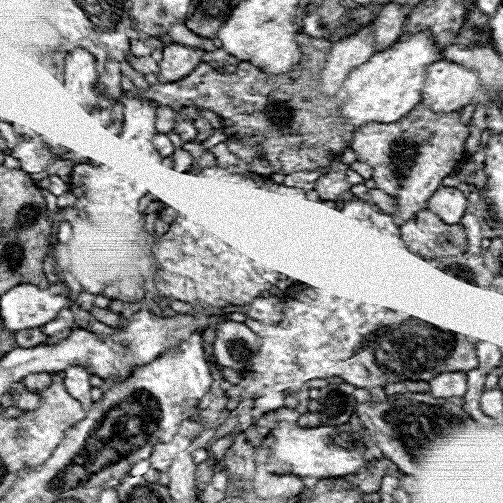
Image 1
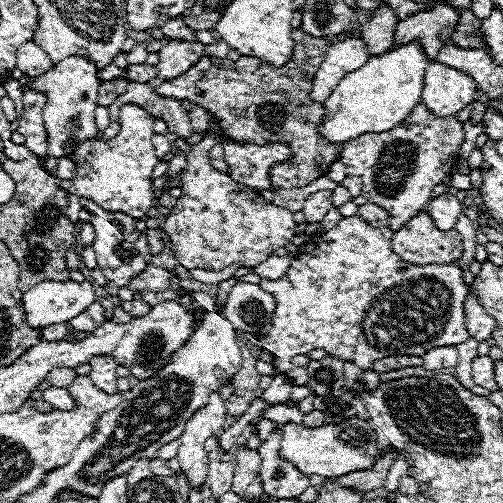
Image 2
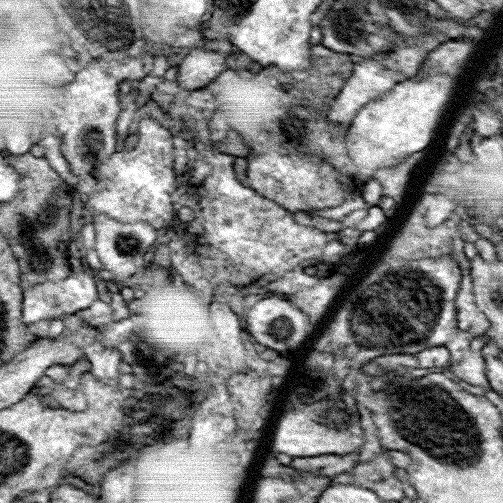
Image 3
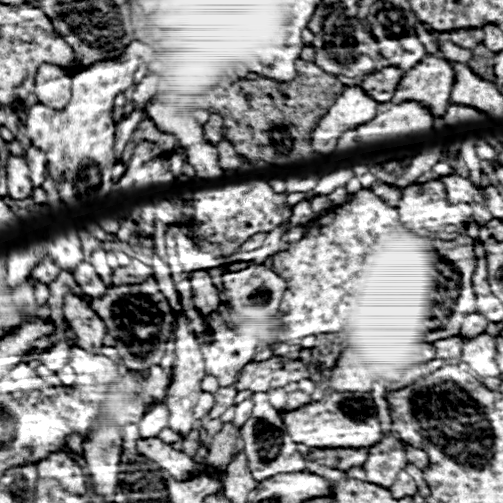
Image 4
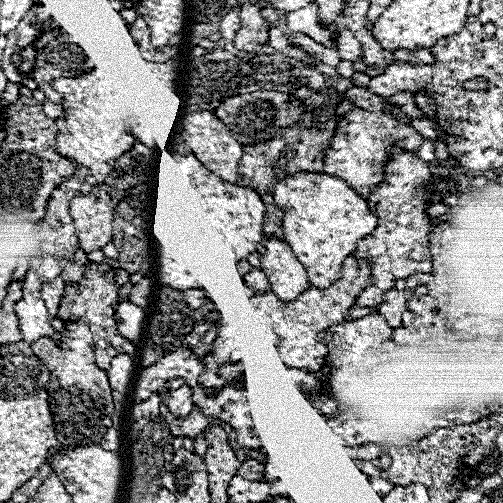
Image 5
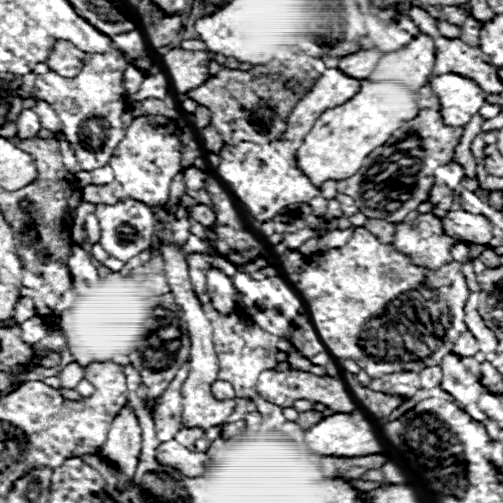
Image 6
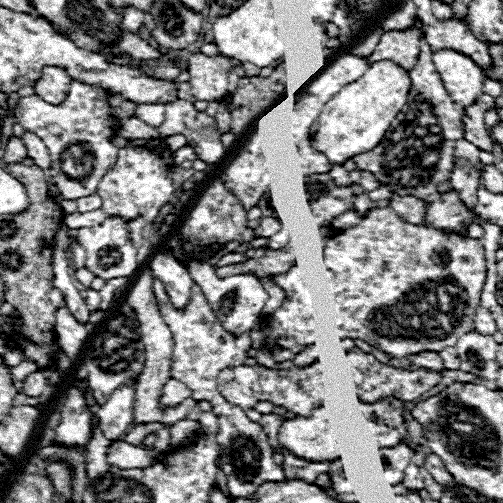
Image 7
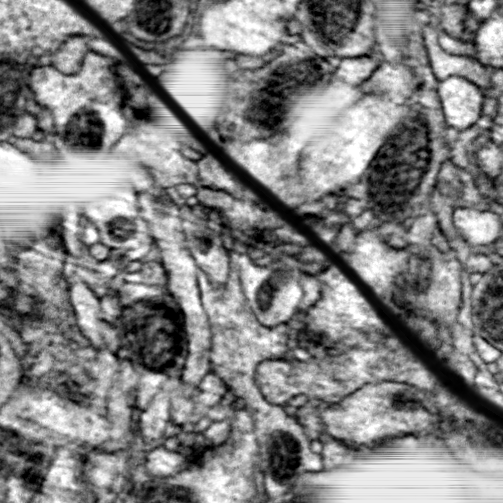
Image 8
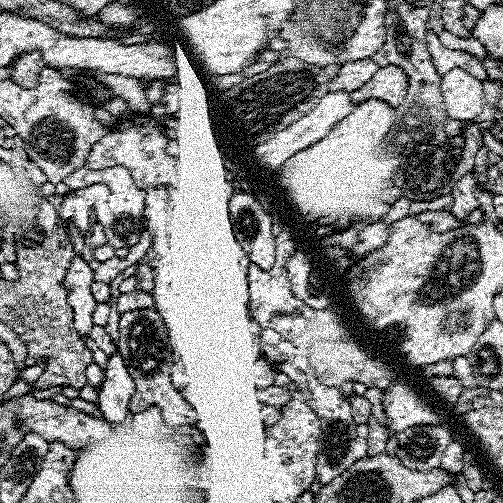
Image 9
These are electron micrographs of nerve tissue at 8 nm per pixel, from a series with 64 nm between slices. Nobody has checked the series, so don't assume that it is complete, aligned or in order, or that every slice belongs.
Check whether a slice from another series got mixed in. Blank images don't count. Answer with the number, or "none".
5

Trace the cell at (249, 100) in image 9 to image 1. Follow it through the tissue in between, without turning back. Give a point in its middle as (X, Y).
(283, 110)

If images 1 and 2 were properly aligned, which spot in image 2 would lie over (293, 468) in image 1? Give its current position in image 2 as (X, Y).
(297, 466)

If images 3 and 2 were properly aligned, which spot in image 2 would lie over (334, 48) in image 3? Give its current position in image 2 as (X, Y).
(312, 33)

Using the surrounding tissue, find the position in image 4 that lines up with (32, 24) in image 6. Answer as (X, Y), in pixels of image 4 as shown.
(20, 44)

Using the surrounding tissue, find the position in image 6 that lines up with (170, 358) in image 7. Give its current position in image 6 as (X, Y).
(213, 355)

